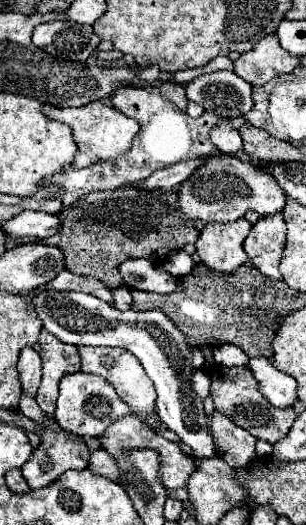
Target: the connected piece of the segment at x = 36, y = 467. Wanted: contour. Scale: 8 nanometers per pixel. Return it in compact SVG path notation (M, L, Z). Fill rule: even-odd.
M42 423L42 443L22 467L30 489L42 489L54 483L68 469L86 469L90 451L80 437L66 431L52 431Z

